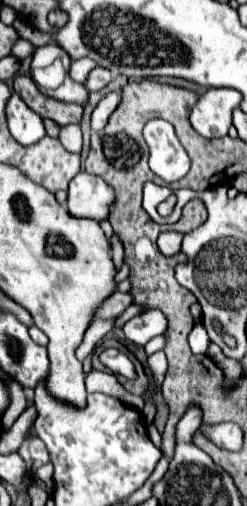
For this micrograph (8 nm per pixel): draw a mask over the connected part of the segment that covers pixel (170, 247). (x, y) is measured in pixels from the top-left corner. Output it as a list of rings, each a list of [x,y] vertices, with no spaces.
[[[161,232],[157,238],[157,246],[159,246],[161,254],[173,256],[181,250],[181,240],[183,240],[181,232]]]

